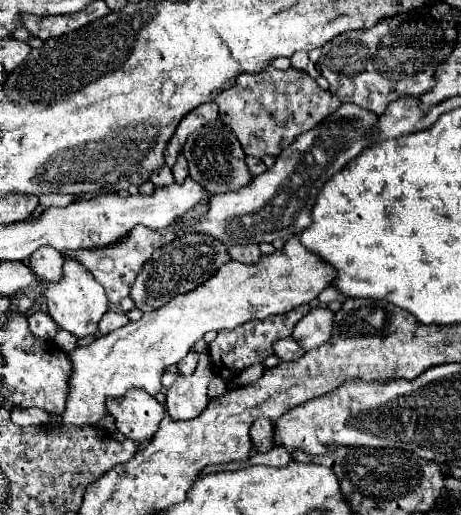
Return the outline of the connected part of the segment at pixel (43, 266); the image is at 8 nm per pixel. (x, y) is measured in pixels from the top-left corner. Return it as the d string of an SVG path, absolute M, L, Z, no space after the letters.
M42 245L40 249L36 249L30 257L30 267L34 269L34 273L42 279L42 281L54 281L60 279L62 275L62 253L56 251L54 247Z

